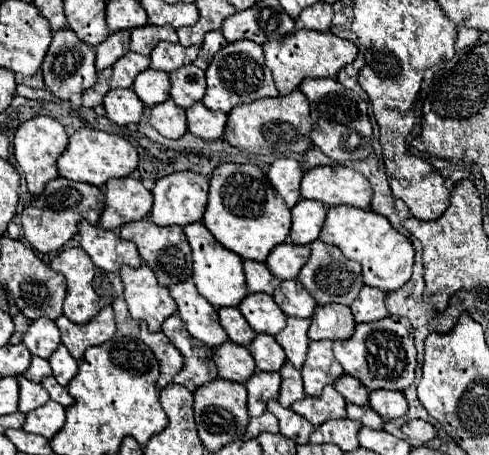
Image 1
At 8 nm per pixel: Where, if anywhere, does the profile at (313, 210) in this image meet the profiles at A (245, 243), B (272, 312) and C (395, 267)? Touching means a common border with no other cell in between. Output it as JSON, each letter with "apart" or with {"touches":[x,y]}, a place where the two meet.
{"A":{"touches":[290,225]},"B":"apart","C":{"touches":[323,223]}}

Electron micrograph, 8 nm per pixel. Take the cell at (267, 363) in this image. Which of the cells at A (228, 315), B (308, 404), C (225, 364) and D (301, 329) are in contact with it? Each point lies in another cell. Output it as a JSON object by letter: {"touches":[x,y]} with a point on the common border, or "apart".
{"A":{"touches":[252,340]},"B":"apart","C":{"touches":[252,358]},"D":{"touches":[281,347]}}

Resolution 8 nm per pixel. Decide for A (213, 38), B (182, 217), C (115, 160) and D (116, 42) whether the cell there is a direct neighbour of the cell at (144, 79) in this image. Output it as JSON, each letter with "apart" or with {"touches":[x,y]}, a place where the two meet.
{"A":"apart","B":"apart","C":"apart","D":"apart"}

